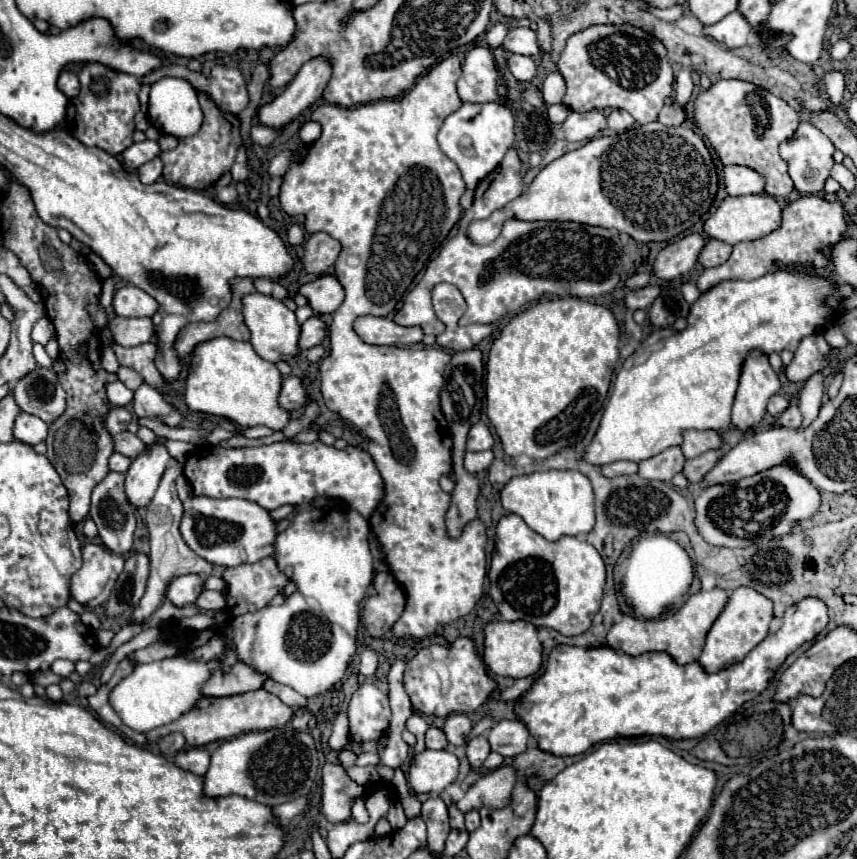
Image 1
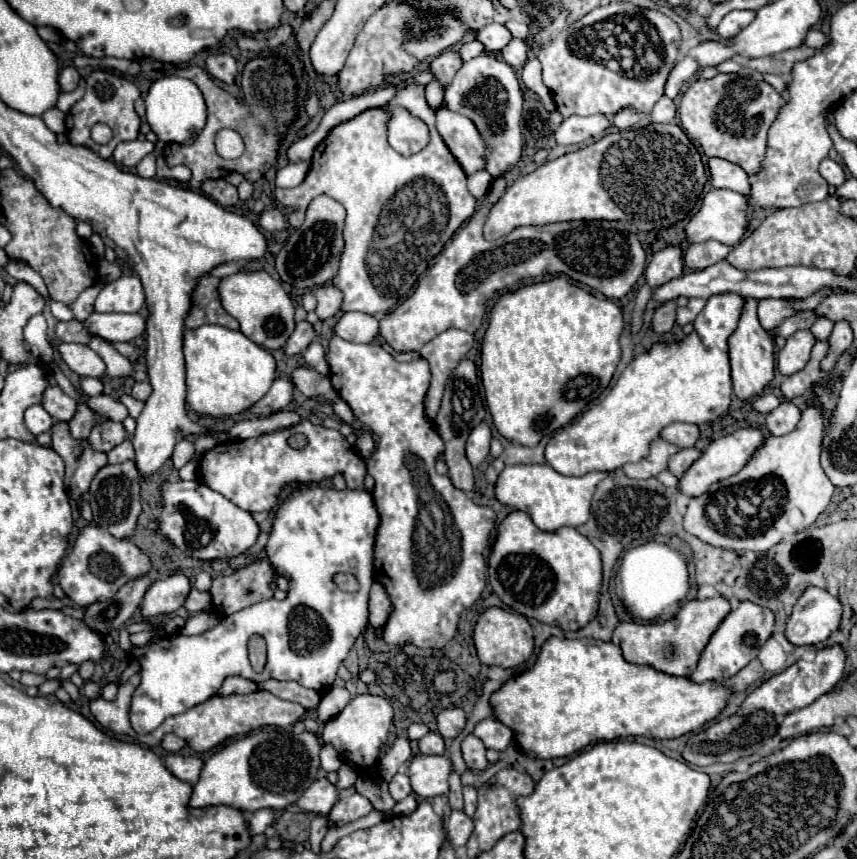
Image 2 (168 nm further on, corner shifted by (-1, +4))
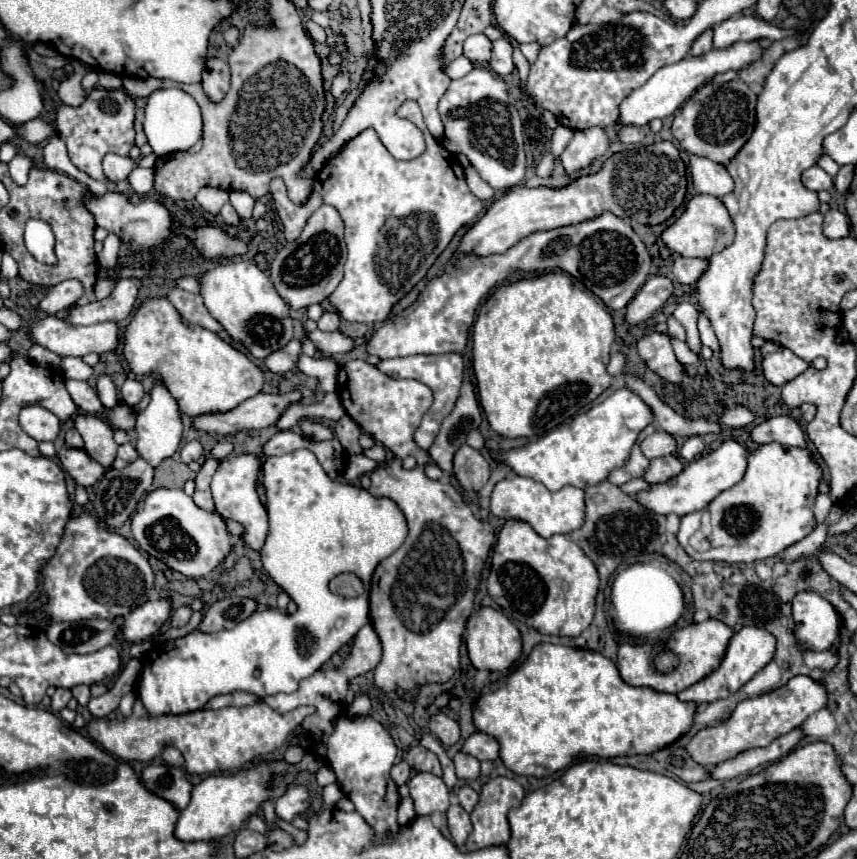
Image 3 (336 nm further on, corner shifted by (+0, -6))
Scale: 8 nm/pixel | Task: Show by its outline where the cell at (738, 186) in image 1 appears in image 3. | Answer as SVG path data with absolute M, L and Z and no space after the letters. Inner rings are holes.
M690 158L690 172L692 172L692 184L696 192L710 194L710 196L726 196L734 190L734 180L730 178L728 170L722 164L710 162L708 158Z

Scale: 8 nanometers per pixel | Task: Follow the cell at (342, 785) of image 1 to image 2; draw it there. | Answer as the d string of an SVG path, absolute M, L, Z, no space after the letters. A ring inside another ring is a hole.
M319 778L315 780L315 784L311 784L311 788L307 788L307 792L303 792L303 796L299 796L295 804L303 812L327 816L333 804L337 802L337 798L339 798L339 792L335 790L335 786L327 778Z

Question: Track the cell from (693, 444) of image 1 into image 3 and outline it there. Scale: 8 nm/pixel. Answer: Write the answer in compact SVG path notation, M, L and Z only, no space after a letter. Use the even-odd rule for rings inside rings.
M658 428L654 434L646 436L642 442L640 442L640 448L642 452L648 456L648 458L660 458L660 456L670 456L676 452L676 438L672 434L668 434L666 430Z

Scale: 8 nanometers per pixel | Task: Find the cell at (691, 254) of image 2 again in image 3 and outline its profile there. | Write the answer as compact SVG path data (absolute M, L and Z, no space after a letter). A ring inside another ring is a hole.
M676 258L674 260L674 280L680 284L696 284L698 278L708 270L706 258Z

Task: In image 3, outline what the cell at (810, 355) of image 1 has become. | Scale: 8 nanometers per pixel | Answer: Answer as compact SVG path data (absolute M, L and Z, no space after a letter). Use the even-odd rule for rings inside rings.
M782 348L774 354L764 356L764 362L762 362L764 376L774 386L782 386L782 384L794 380L806 368L808 368L808 364L788 348Z

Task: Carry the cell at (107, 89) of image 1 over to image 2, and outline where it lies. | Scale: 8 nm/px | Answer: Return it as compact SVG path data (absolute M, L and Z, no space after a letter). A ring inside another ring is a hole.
M95 70L89 74L89 78L85 80L85 94L79 102L75 102L71 106L71 110L67 112L67 118L65 118L65 128L67 128L67 140L75 146L85 146L85 148L91 148L93 152L97 152L101 158L109 160L115 146L119 142L127 142L127 140L135 140L137 134L139 134L139 116L133 108L135 100L139 98L139 90L137 86L127 80L127 78L121 78L117 74L111 74L111 72L101 72L101 70ZM101 122L101 124L107 124L111 130L113 130L113 140L105 146L99 146L91 140L91 128Z

